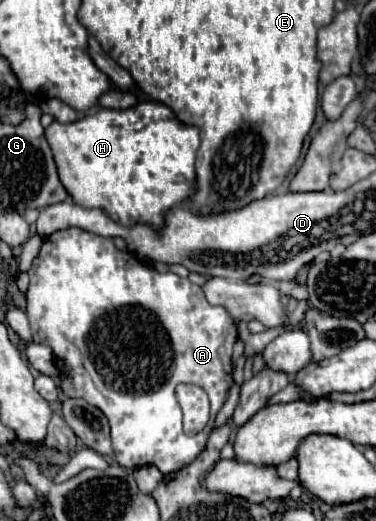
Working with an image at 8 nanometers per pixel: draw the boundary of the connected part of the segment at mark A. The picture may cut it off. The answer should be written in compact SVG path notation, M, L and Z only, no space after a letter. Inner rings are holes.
M69 227L43 239L41 251L29 269L27 317L33 341L49 345L57 357L63 395L85 399L107 415L119 465L127 469L153 465L167 475L189 465L205 449L215 415L227 401L227 389L233 383L231 357L237 341L237 323L221 305L211 305L199 285L171 271L159 273L137 261L131 253L117 253L111 239ZM179 383L199 385L211 401L211 425L193 437L183 433L183 413L175 397Z

